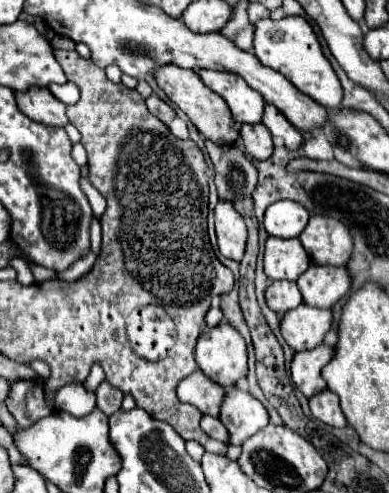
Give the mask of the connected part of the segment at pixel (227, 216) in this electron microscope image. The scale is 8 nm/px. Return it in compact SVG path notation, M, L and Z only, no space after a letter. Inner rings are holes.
M217 202L217 206L215 206L215 232L217 232L217 242L219 242L221 254L225 258L239 262L245 254L247 226L231 202Z

